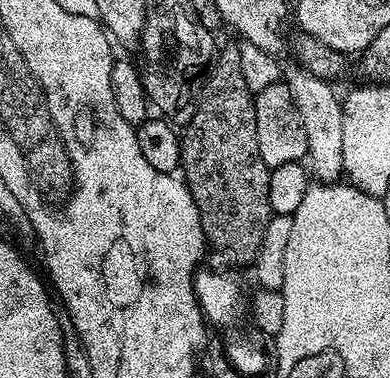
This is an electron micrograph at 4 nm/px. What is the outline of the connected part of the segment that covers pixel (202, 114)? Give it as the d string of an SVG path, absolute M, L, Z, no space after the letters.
M232 43L227 49L219 48L214 64L208 70L208 76L201 82L200 92L193 106L194 114L186 125L186 133L181 134L182 164L181 176L190 188L192 199L198 208L202 231L211 246L215 245L222 253L227 253L238 265L249 266L260 251L264 231L270 218L268 203L268 183L271 168L261 159L256 135L256 111L254 96L248 83L244 83L244 71L240 67L238 45Z

